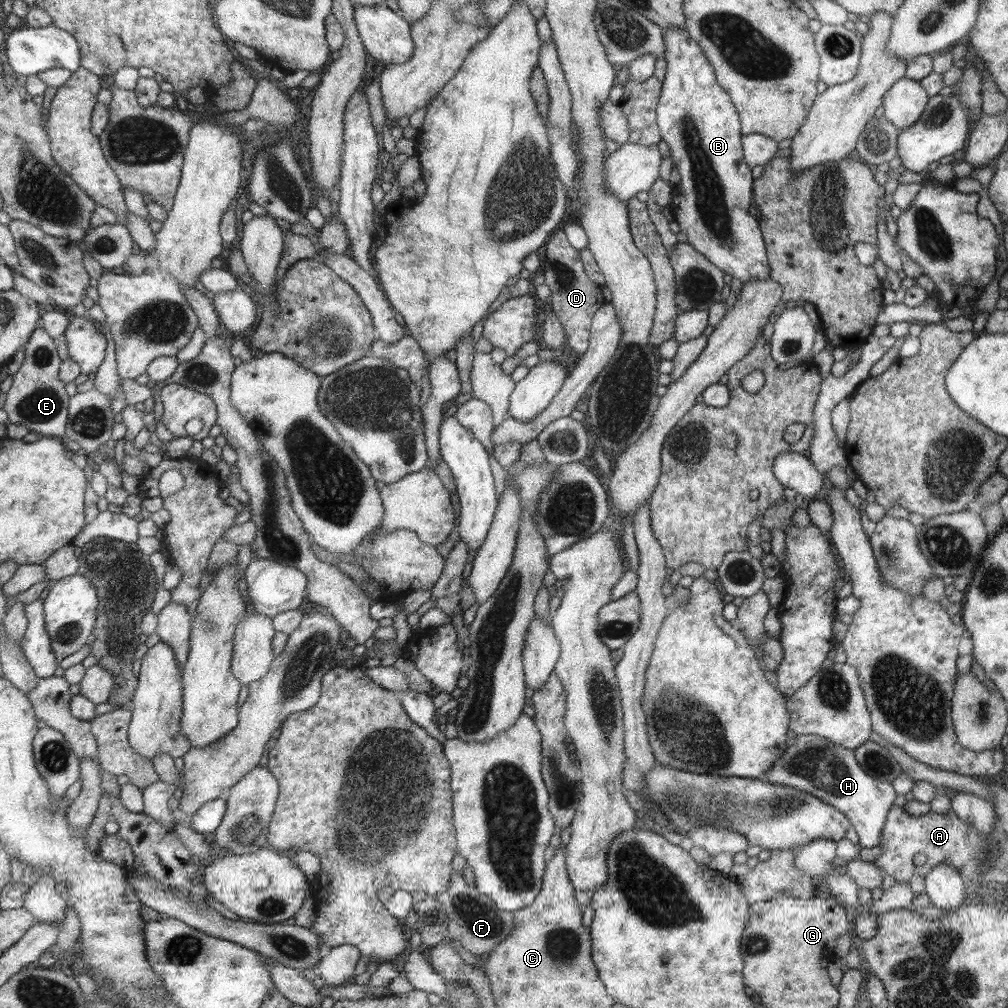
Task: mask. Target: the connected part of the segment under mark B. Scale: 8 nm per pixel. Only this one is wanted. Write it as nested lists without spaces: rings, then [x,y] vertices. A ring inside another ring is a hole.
[[[667,27],[663,30],[666,52],[666,76],[662,80],[662,89],[657,104],[657,125],[661,140],[668,144],[676,170],[681,174],[678,190],[674,192],[667,213],[677,220],[680,230],[686,233],[690,243],[714,266],[717,266],[727,279],[739,278],[742,284],[758,280],[768,280],[771,275],[769,258],[766,258],[764,241],[758,220],[750,216],[748,208],[752,202],[752,175],[750,165],[744,162],[740,138],[740,116],[731,100],[731,95],[718,84],[715,68],[707,59],[702,46],[690,36],[685,28]]]

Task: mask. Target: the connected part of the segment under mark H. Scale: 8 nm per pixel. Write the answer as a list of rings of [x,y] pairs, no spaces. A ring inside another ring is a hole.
[[[798,735],[792,742],[765,776],[754,779],[812,793],[812,796],[819,797],[849,817],[862,848],[873,848],[880,844],[888,811],[894,806],[894,799],[898,794],[895,787],[891,783],[874,780],[860,768],[853,750],[833,743],[823,736]]]

